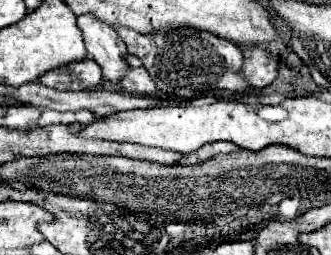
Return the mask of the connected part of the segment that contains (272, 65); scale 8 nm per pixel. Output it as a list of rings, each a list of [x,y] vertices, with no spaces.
[[[252,46],[244,50],[244,78],[250,82],[250,88],[270,86],[278,76],[280,62],[264,48]]]

